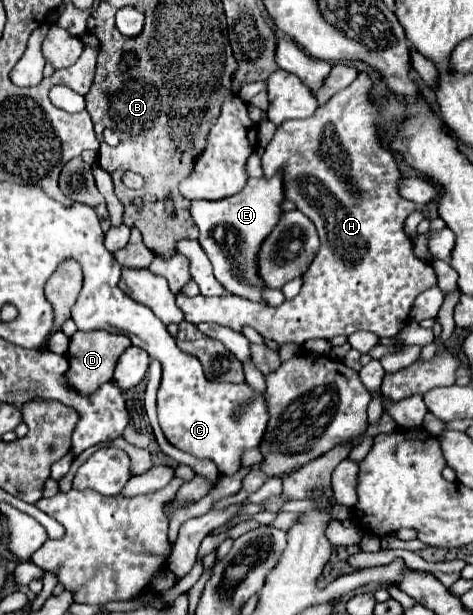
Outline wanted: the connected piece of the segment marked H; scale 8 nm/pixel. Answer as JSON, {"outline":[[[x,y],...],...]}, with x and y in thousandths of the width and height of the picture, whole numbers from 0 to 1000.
{"outline":[[[761,119],[761,122],[753,125],[753,132],[744,132],[744,138],[736,138],[732,145],[723,145],[719,151],[710,151],[710,158],[702,158],[689,171],[677,171],[660,190],[634,193],[634,197],[600,197],[600,203],[588,203],[588,207],[584,207],[584,216],[579,216],[579,223],[575,223],[575,229],[571,229],[571,233],[562,236],[562,242],[558,242],[558,252],[554,252],[554,275],[558,275],[558,285],[562,285],[562,288],[575,288],[588,275],[596,275],[596,281],[600,281],[605,324],[613,324],[617,330],[626,330],[626,337],[630,337],[643,350],[651,350],[651,353],[660,356],[660,363],[668,366],[672,382],[677,382],[677,395],[681,395],[681,398],[677,398],[677,408],[672,408],[672,415],[664,418],[655,437],[643,444],[643,463],[638,463],[634,476],[630,476],[622,486],[600,489],[592,499],[567,499],[567,496],[554,499],[550,493],[537,493],[537,489],[524,489],[524,486],[512,486],[512,483],[499,483],[499,480],[469,480],[469,483],[431,483],[431,480],[419,480],[419,483],[397,483],[397,480],[389,480],[385,473],[376,473],[376,476],[372,476],[372,496],[389,506],[393,522],[406,522],[406,525],[461,525],[461,528],[486,532],[486,535],[495,535],[495,538],[507,538],[512,528],[529,528],[529,532],[537,532],[554,548],[575,551],[575,554],[584,554],[588,561],[609,558],[609,554],[613,554],[613,558],[638,561],[638,558],[647,558],[651,551],[668,551],[668,548],[702,551],[702,548],[710,548],[710,545],[744,545],[748,538],[761,538],[761,535],[786,538],[786,541],[795,541],[799,548],[833,548],[833,545],[841,545],[841,541],[854,535],[854,528],[858,528],[858,522],[863,522],[863,515],[867,515],[867,502],[871,502],[875,486],[879,486],[892,473],[901,473],[905,467],[918,467],[918,463],[922,463],[922,444],[918,444],[918,437],[913,437],[909,428],[888,424],[888,421],[871,411],[867,389],[863,389],[863,382],[854,379],[854,356],[879,340],[879,333],[875,333],[871,327],[846,320],[846,314],[841,314],[841,301],[846,301],[846,294],[850,294],[850,281],[846,281],[846,275],[841,275],[841,268],[837,268],[837,259],[833,259],[829,246],[816,242],[816,239],[808,236],[808,229],[803,229],[799,207],[795,207],[795,200],[799,200],[799,193],[803,193],[803,177],[799,177],[799,171],[782,161],[786,141],[791,141],[786,122],[782,122],[782,119]]]}

